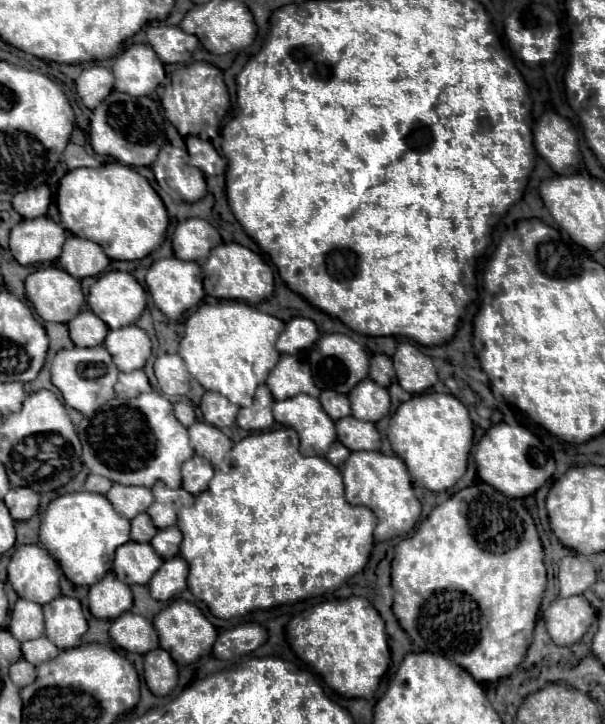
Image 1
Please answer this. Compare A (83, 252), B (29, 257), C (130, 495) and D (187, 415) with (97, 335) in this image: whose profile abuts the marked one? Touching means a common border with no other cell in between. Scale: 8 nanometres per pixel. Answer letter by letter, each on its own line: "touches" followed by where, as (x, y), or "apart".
A: apart
B: apart
C: apart
D: apart

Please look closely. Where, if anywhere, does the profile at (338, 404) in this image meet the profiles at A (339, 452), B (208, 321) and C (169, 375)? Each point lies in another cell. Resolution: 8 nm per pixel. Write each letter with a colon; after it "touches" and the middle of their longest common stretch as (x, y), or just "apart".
A: apart
B: apart
C: apart

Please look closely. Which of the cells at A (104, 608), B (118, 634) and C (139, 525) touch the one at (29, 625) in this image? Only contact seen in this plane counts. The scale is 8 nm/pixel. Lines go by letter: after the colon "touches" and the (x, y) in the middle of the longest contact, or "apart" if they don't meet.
A: apart
B: apart
C: apart

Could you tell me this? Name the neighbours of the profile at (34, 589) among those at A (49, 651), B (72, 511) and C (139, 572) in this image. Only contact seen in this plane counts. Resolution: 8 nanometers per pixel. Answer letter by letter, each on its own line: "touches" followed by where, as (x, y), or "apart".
A: apart
B: touches (52, 557)
C: apart

